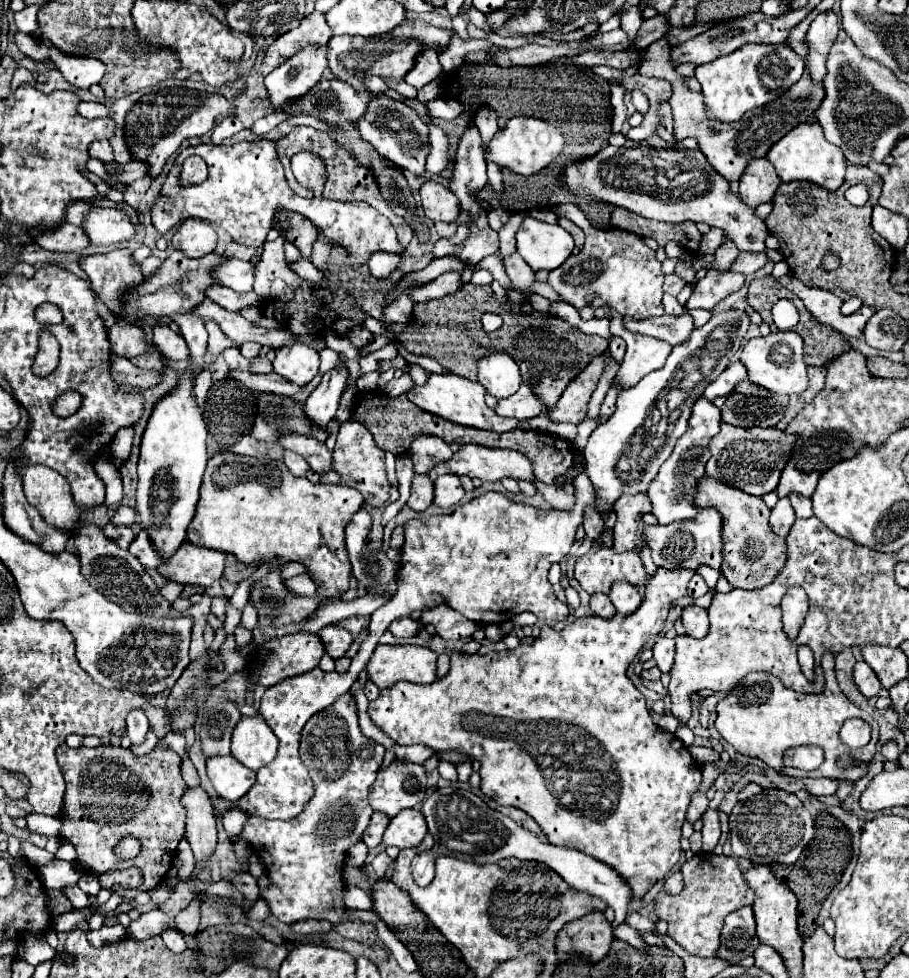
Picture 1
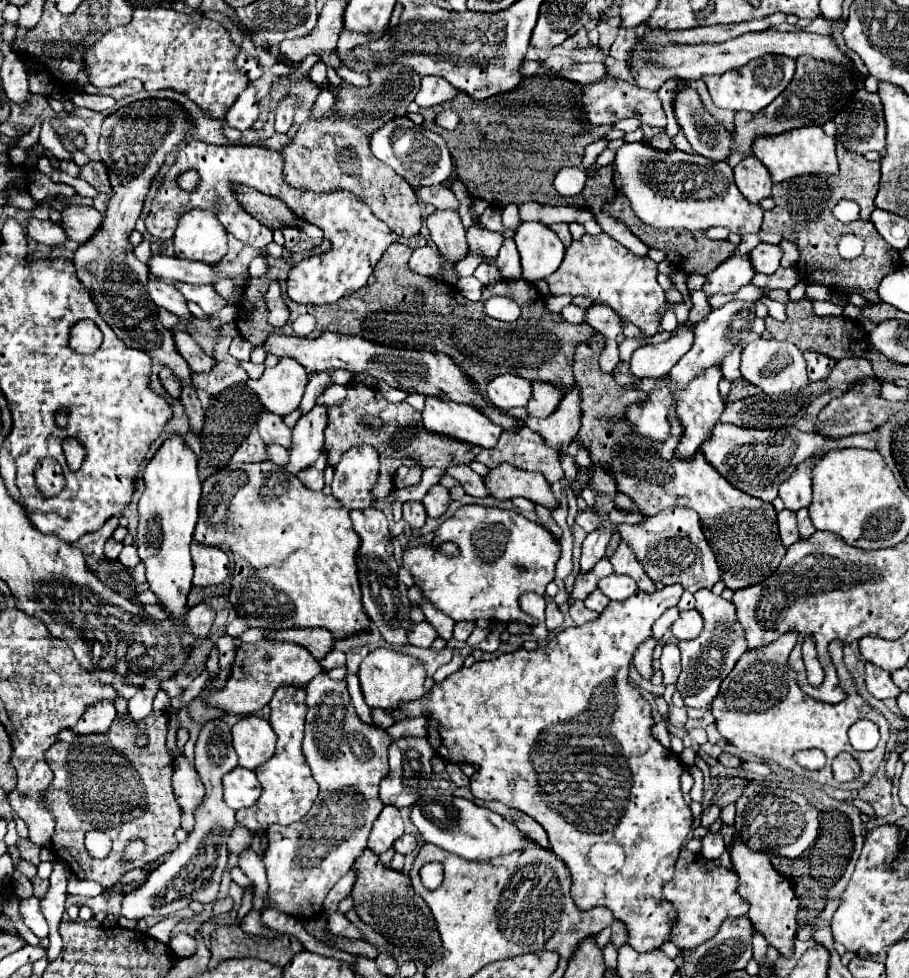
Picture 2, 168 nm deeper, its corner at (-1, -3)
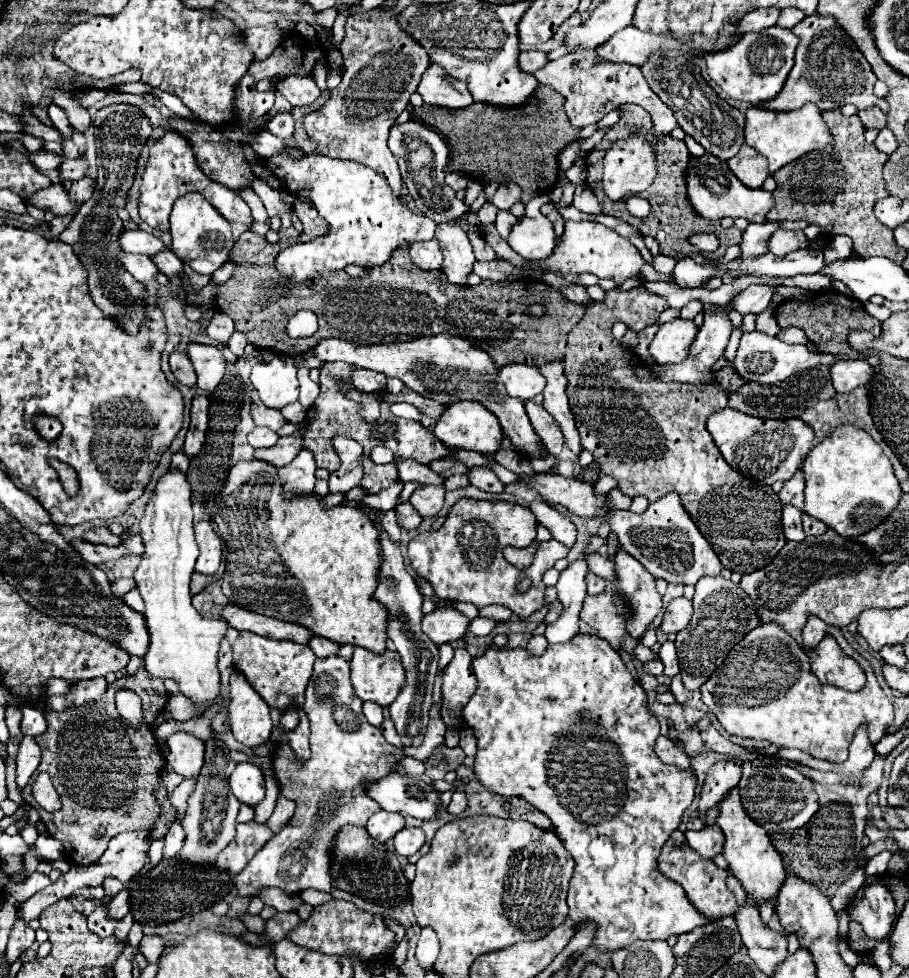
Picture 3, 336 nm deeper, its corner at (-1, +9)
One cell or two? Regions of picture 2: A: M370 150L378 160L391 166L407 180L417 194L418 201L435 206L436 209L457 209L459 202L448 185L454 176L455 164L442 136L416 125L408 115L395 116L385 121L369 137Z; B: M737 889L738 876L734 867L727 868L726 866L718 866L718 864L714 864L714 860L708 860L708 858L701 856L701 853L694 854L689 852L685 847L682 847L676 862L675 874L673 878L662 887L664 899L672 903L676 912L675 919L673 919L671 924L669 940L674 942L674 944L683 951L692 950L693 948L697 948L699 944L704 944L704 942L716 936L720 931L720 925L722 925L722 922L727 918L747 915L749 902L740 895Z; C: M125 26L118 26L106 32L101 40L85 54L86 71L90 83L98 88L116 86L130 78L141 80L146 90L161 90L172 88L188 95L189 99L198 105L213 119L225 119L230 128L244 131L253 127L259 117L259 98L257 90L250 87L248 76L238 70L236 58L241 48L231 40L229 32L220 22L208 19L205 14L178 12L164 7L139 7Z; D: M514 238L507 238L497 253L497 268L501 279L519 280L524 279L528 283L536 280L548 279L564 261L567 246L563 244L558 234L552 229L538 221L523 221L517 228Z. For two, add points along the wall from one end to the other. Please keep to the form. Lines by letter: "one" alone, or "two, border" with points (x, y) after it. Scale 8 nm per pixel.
A: two, border (447, 184), (443, 182), (435, 185), (418, 185), (413, 187)
B: one
C: two, border (249, 85), (226, 110), (225, 118)
D: two, border (513, 238), (519, 254), (521, 278)

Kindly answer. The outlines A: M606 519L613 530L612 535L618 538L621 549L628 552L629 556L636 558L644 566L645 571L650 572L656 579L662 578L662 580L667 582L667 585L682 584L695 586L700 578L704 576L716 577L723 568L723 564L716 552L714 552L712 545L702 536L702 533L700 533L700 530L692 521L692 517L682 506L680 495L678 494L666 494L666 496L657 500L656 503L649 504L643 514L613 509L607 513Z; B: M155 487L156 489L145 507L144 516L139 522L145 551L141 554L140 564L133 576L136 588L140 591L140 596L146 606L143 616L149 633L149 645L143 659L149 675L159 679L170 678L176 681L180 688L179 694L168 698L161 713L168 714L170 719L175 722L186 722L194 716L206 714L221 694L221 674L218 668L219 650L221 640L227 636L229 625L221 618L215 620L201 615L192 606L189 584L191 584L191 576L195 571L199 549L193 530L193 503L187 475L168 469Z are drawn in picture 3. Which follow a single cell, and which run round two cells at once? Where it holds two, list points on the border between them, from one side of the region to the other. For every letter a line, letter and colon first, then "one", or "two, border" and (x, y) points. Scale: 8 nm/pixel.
A: one
B: two, border (179, 694), (181, 693), (194, 705), (197, 715)

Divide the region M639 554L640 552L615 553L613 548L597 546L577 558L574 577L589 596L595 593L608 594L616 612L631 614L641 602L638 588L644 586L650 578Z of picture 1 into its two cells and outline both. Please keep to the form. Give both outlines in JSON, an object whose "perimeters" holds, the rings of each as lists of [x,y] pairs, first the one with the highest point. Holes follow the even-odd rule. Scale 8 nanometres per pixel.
{"perimeters":[[[[597,546],[577,558],[574,577],[589,596],[595,593],[609,594],[611,585],[620,580],[642,587],[649,581],[650,575],[639,554],[615,553],[613,548]]],[[[625,580],[615,581],[611,585],[608,597],[616,612],[623,614],[631,614],[638,609],[642,598],[638,586],[629,584]]]]}

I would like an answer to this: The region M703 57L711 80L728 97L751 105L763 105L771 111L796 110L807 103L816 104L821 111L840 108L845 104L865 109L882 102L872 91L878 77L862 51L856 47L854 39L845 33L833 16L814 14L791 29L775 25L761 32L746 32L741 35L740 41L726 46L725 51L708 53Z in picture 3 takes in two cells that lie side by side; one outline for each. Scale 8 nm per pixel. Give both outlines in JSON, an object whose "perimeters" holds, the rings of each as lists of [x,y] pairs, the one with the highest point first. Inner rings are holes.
{"perimeters":[[[[814,14],[805,17],[791,30],[799,38],[792,71],[780,93],[769,102],[764,102],[764,107],[771,111],[790,111],[812,103],[824,111],[845,104],[865,109],[882,102],[872,91],[878,77],[874,75],[862,51],[856,47],[854,39],[845,33],[833,16]]],[[[771,26],[761,32],[746,32],[740,41],[726,46],[725,51],[704,55],[711,80],[733,100],[763,105],[780,93],[792,71],[799,38],[791,29]]]]}

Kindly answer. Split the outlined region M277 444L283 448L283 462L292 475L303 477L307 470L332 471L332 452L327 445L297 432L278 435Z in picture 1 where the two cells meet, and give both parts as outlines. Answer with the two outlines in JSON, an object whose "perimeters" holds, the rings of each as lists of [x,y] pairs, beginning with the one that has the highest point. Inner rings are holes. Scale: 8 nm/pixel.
{"perimeters":[[[[297,432],[280,434],[276,440],[283,450],[288,449],[303,457],[310,470],[317,474],[332,471],[332,452],[325,443]]],[[[288,449],[283,450],[283,462],[287,465],[291,474],[295,476],[303,477],[307,470],[310,470],[309,464],[303,460],[303,457]]]]}

